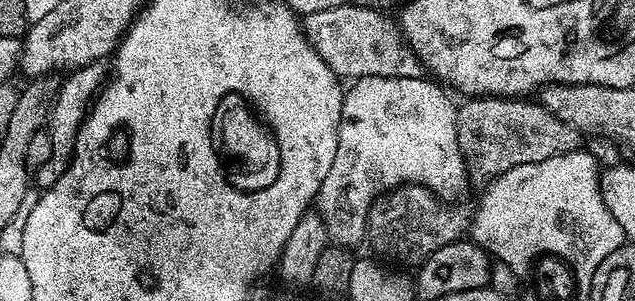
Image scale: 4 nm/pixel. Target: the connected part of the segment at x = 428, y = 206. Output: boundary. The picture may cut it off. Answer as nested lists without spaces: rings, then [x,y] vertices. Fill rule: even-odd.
[[[402,184],[399,188],[393,188],[389,192],[383,193],[382,196],[378,196],[377,199],[372,200],[371,202],[371,209],[369,210],[369,214],[367,215],[367,234],[366,239],[368,241],[371,240],[371,248],[373,251],[376,252],[379,257],[382,258],[384,261],[393,262],[391,260],[396,260],[399,264],[412,264],[412,266],[418,266],[423,263],[424,260],[428,260],[431,255],[437,250],[441,250],[441,246],[449,246],[454,240],[462,240],[464,239],[465,233],[468,231],[469,228],[469,220],[468,217],[465,215],[463,216],[462,212],[454,208],[451,205],[451,202],[441,202],[440,197],[436,196],[434,192],[429,191],[427,188],[422,188],[420,184]]]

